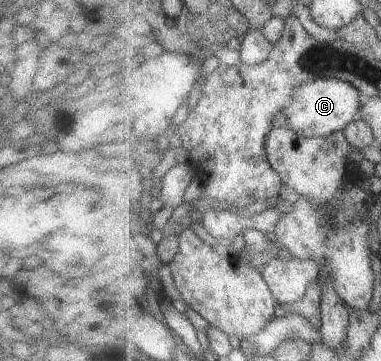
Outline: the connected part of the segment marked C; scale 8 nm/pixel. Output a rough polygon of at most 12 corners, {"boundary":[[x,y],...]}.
{"boundary":[[339,78],[293,90],[283,113],[305,137],[344,131],[361,92]]}

